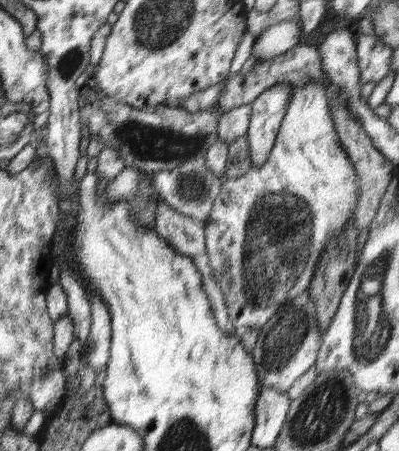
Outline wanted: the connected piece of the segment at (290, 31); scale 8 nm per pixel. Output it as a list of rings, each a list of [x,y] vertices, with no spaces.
[[[288,20],[268,27],[263,34],[256,38],[251,55],[258,60],[287,52],[300,41],[301,27],[297,21]]]

